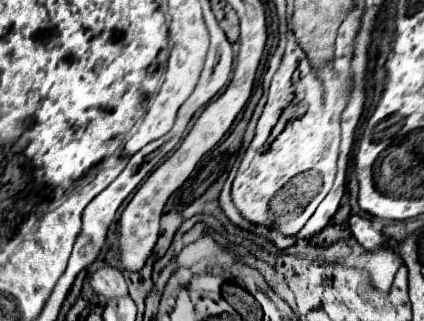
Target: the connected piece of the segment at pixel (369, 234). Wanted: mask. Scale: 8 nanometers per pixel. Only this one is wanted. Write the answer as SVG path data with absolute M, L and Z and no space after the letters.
M350 216L350 230L366 250L374 250L386 242L386 238L372 228L372 222L360 216Z

